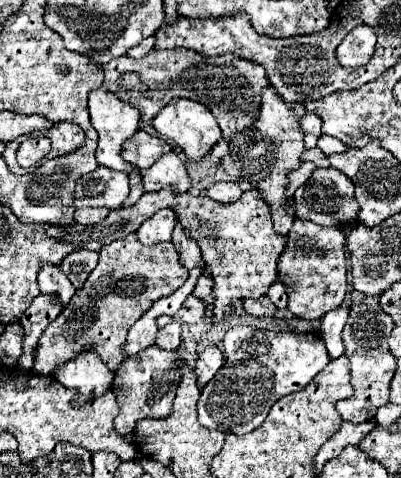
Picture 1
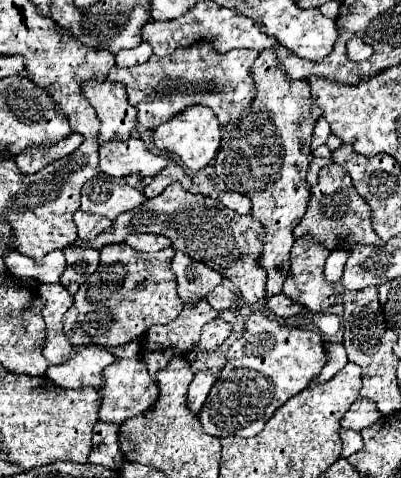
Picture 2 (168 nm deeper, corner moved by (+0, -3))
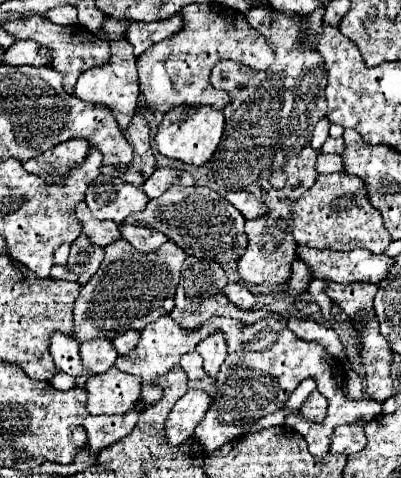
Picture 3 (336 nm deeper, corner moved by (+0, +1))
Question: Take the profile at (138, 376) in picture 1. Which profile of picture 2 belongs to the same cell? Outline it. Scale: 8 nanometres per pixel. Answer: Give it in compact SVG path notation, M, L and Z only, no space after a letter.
M129 358L129 360L115 360L111 366L103 370L103 384L97 388L101 394L101 406L99 406L99 420L123 424L129 416L137 416L141 412L147 412L157 396L159 388L153 382L153 378L147 372L147 366L141 358Z

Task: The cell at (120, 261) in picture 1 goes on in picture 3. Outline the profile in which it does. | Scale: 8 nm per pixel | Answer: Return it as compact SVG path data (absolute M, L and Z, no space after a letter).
M115 240L105 246L105 258L101 268L81 286L81 294L73 308L73 338L85 342L91 338L115 340L127 330L143 330L149 322L165 316L173 310L173 296L179 284L181 264L185 252L167 242L155 252L137 252L127 240Z

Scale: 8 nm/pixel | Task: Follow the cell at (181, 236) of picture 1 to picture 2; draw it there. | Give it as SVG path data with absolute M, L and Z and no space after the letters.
M177 252L173 258L173 272L177 276L177 292L183 304L195 304L205 300L207 294L221 284L223 276L209 266L191 260L185 252Z

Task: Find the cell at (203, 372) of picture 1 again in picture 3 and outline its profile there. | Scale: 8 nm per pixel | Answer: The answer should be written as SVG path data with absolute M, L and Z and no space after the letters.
M187 390L173 406L173 410L167 416L165 432L169 444L181 444L183 440L193 436L195 426L203 420L207 408L211 404L211 398L205 390Z

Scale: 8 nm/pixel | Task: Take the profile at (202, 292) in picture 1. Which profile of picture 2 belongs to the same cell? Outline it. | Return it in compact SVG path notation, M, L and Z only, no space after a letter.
M217 286L209 296L207 296L207 302L215 308L215 310L237 310L239 304L237 304L237 294L227 288L227 286Z

